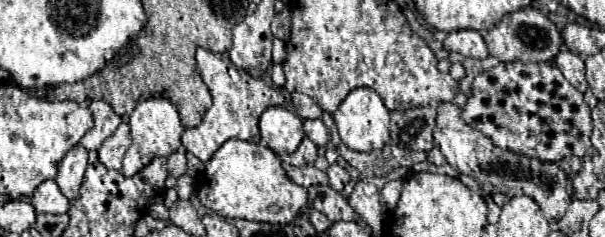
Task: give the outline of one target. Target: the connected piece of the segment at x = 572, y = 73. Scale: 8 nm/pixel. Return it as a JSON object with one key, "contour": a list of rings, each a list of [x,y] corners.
{"contour":[[[566,46],[560,48],[558,56],[554,58],[556,60],[556,66],[558,70],[564,74],[564,78],[578,90],[578,92],[586,92],[588,88],[588,82],[586,82],[586,76],[584,76],[584,60],[570,52]]]}

